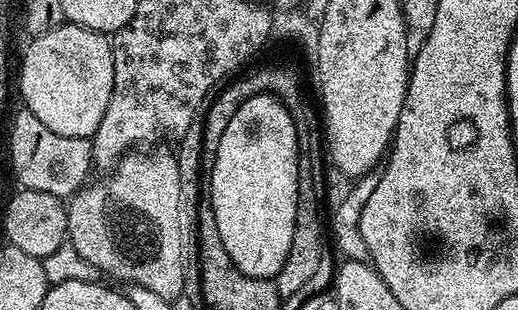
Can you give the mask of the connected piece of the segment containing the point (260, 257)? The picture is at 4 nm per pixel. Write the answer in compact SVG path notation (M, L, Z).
M269 91L257 93L240 103L236 115L228 119L220 147L216 147L215 163L208 172L208 196L215 211L216 225L224 248L232 263L244 275L258 280L274 279L290 254L292 235L298 210L298 126L289 108Z

